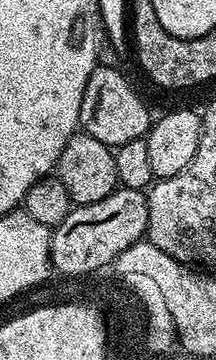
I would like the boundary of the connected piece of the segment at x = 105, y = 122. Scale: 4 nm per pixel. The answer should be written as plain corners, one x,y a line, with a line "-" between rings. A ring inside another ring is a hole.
93,68
82,95
79,128
89,133
98,143
118,147
130,143
130,139
147,138
152,127
153,114
148,114
148,105
136,94
136,89
116,69

